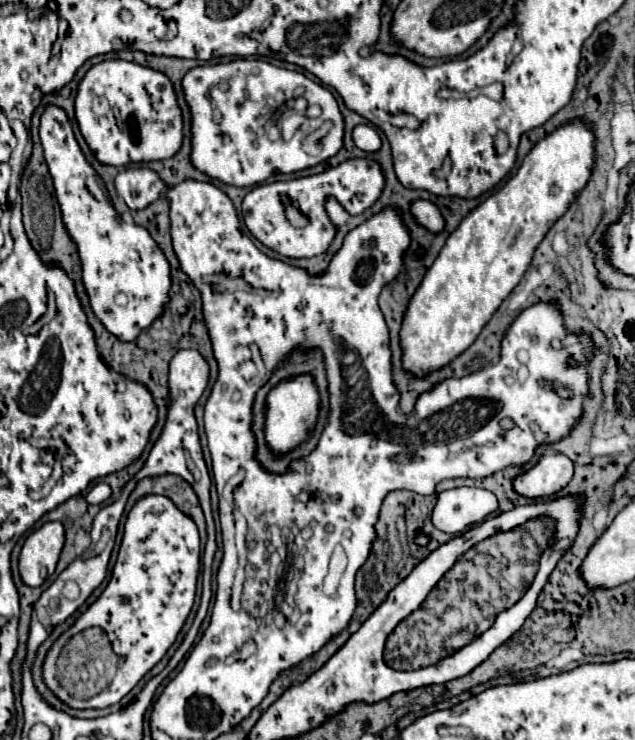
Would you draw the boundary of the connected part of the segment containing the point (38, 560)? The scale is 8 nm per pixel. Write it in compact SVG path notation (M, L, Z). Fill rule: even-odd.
M48 521L36 529L22 547L20 575L30 587L40 587L56 569L58 557L64 547L64 525L60 521Z

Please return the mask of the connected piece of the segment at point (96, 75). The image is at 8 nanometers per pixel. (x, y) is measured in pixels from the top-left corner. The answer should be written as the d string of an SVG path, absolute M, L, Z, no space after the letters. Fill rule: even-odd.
M122 59L102 61L80 81L76 103L82 103L82 109L76 111L80 131L101 163L118 167L168 159L182 147L182 111L170 79L162 71ZM114 107L122 111L122 123L116 121Z

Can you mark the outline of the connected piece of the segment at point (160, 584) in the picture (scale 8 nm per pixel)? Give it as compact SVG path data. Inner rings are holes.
M142 497L128 513L118 561L108 587L52 647L44 663L46 685L74 709L102 709L118 703L176 641L194 605L199 574L200 535L194 521L180 513L168 497ZM90 627L100 627L106 631L112 651L120 657L120 665L110 681L100 685L100 681L90 679L86 681L86 687L82 687L80 697L74 697L70 689L60 685L56 661L70 637Z

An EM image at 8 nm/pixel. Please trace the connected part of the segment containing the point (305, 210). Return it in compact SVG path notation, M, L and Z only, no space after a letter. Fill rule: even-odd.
M348 159L344 163L340 163L334 169L328 169L320 175L312 175L312 177L302 177L302 179L293 179L289 181L276 181L276 183L268 183L268 185L260 185L254 187L242 203L242 217L246 227L250 229L250 233L262 243L268 245L272 251L284 255L284 257L292 257L292 259L304 259L304 257L314 257L324 253L334 235L336 235L336 227L329 220L324 209L326 199L334 197L350 215L360 215L362 211L366 211L368 207L374 205L374 201L380 197L384 187L384 175L382 169L376 161L370 159ZM278 195L288 195L292 205L308 218L308 225L302 229L292 227L286 217L284 217L284 207L278 199Z

